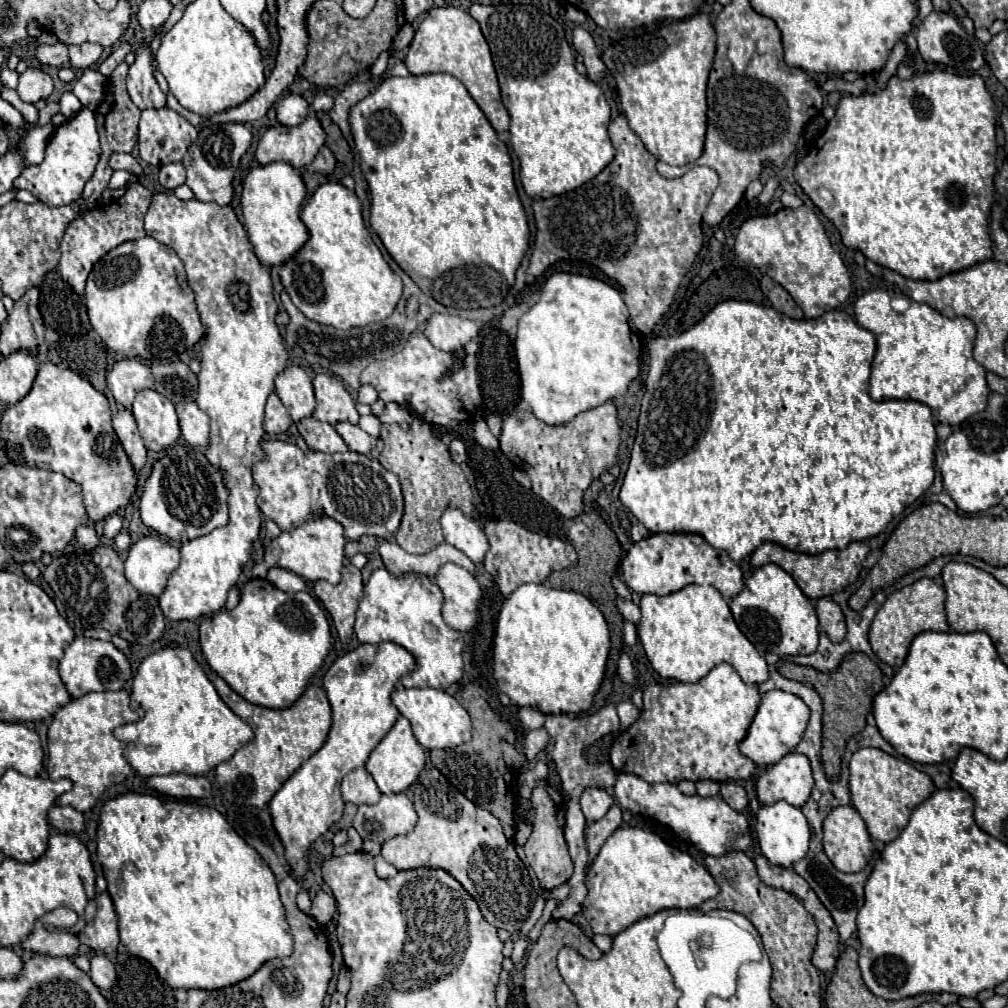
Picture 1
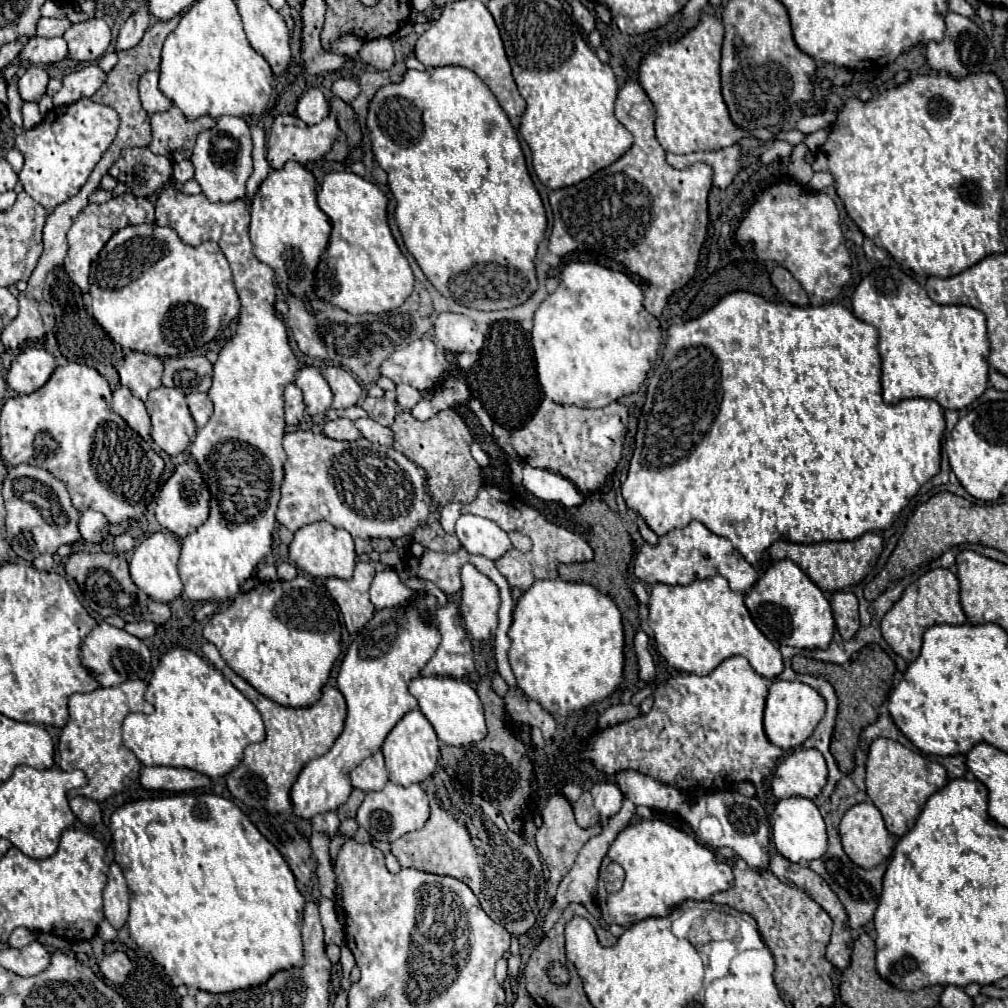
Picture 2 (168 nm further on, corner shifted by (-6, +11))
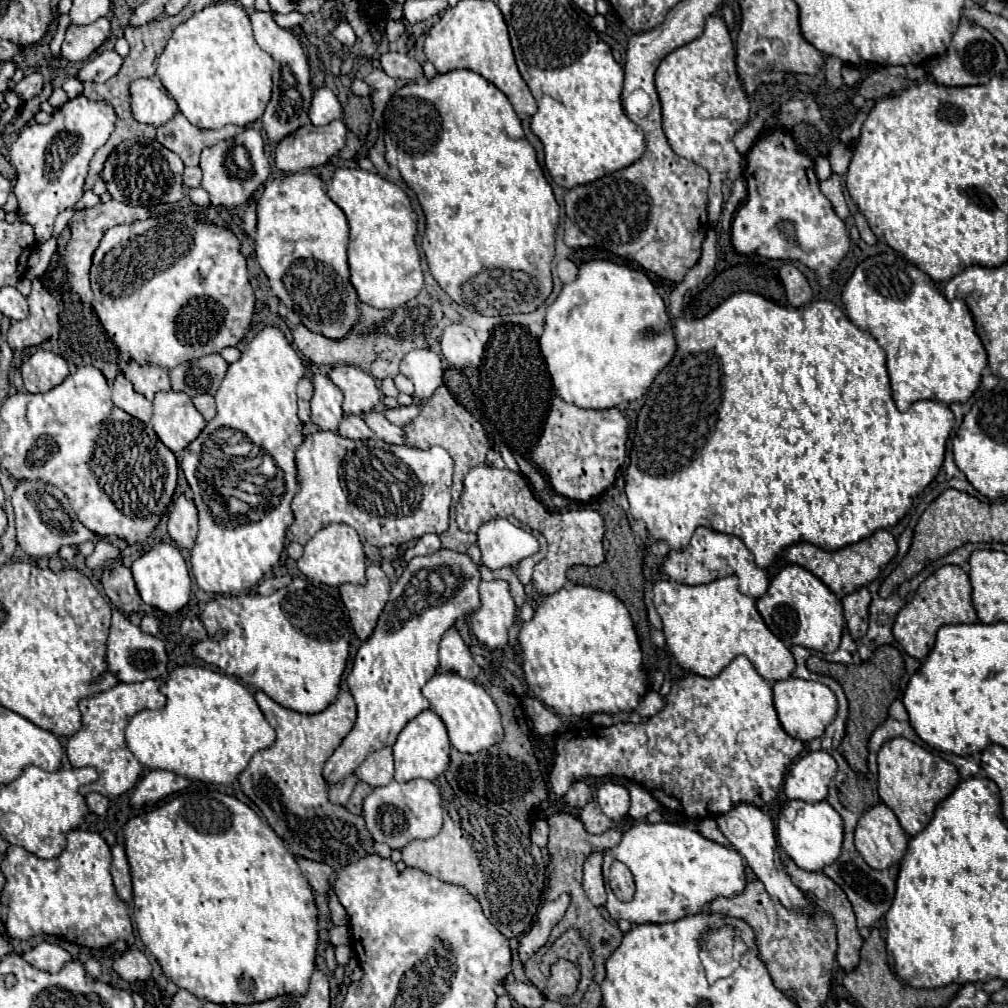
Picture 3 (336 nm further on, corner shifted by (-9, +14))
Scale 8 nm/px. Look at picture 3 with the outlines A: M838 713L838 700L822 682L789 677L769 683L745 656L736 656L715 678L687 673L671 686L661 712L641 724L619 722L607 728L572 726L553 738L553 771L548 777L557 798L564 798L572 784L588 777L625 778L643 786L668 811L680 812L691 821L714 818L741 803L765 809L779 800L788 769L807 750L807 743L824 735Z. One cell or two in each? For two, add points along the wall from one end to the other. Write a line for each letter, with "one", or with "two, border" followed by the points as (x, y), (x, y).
A: two, border (772, 683), (773, 705), (780, 725), (792, 737), (801, 739), (806, 744)

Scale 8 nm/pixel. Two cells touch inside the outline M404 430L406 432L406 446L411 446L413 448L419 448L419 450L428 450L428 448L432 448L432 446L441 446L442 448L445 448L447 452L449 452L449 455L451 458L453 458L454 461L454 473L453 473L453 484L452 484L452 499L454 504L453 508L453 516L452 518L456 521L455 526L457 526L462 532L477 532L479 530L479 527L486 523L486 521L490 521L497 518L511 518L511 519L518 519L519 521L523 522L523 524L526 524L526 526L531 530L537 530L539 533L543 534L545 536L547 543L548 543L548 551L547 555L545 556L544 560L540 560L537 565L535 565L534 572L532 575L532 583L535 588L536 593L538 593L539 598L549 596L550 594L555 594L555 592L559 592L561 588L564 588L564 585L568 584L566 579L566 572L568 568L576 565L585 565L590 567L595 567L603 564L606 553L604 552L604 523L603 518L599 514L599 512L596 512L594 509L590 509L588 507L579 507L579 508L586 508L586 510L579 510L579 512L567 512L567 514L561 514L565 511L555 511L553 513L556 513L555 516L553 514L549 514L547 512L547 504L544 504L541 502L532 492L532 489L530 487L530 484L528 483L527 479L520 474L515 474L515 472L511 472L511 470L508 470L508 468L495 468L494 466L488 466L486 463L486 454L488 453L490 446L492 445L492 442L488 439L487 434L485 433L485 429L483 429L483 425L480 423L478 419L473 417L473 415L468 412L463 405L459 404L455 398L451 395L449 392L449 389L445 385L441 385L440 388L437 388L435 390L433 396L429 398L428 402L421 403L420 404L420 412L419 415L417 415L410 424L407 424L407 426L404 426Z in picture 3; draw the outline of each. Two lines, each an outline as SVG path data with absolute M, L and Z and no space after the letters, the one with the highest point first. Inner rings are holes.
M441 385L435 390L428 402L420 404L419 415L410 424L404 426L404 430L406 432L406 446L419 448L419 450L441 446L449 452L454 461L452 499L453 502L457 502L464 492L464 481L469 471L473 467L486 463L486 454L492 442L488 439L483 425L453 398L445 385Z
M484 463L482 466L477 466L473 467L472 470L469 471L469 474L467 474L465 481L464 481L464 492L461 494L460 499L458 499L457 502L454 504L453 508L453 516L452 518L456 521L455 526L457 526L462 532L477 532L479 530L479 527L483 524L486 523L486 521L490 521L493 519L497 518L511 518L511 519L518 519L519 521L523 522L523 524L526 524L526 526L531 530L537 530L539 533L543 534L545 536L547 543L548 543L548 551L547 555L545 556L544 560L540 560L537 565L535 565L534 572L532 575L532 583L535 588L536 593L538 593L539 598L549 596L550 594L555 594L555 592L559 592L561 588L564 588L564 585L568 584L567 579L566 579L566 572L568 568L576 565L585 565L585 566L590 566L590 567L595 567L603 564L605 558L606 558L606 553L604 552L604 523L603 523L603 518L599 514L599 512L596 512L594 509L590 509L588 507L579 507L579 508L586 508L586 510L579 510L579 512L567 512L567 514L561 514L564 513L565 511L555 511L553 513L556 513L555 516L553 514L549 514L547 512L547 504L544 504L541 502L532 492L532 489L530 487L530 484L528 483L527 479L520 474L515 474L515 472L511 472L511 470L508 470L508 468L495 468L494 466L488 466L487 463Z

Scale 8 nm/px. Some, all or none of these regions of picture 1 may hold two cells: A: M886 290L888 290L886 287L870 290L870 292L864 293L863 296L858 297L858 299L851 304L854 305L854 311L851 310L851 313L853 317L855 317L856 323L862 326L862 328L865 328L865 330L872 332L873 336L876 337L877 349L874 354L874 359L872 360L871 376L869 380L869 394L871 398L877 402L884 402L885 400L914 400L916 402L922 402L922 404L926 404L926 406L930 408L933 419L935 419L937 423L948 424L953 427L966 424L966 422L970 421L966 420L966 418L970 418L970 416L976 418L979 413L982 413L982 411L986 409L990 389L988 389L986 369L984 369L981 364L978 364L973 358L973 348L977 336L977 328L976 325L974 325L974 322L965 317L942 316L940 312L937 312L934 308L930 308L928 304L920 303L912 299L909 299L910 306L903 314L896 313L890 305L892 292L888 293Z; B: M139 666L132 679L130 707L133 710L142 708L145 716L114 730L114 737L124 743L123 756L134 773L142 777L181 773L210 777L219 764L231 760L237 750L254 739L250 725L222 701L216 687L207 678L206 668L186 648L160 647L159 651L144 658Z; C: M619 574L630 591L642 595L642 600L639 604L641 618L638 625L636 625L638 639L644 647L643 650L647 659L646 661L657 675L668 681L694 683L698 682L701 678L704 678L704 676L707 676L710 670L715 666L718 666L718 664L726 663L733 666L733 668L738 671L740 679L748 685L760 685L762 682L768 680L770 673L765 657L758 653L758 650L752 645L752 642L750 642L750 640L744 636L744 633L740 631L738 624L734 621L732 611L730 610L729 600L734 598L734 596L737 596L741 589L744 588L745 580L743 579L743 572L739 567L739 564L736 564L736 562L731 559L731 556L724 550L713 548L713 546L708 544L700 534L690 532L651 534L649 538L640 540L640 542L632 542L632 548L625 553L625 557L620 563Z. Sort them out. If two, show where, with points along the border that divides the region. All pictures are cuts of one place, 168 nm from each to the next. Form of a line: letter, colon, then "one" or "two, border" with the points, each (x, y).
A: one
B: one
C: two, border (642, 595), (644, 593), (665, 595), (690, 583), (695, 583), (712, 585), (728, 601)

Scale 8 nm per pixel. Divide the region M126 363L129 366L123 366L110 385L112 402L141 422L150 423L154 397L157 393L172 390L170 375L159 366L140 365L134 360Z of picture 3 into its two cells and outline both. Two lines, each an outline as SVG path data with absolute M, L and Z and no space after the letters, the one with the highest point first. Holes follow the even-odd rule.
M127 360L129 366L122 370L125 378L131 382L135 392L145 396L147 400L153 401L157 393L172 390L170 375L164 368L153 365L140 365L134 360Z
M120 370L110 387L112 390L112 402L117 408L121 408L127 414L135 416L141 422L150 423L154 410L152 401L135 392L131 382L125 378L123 370Z

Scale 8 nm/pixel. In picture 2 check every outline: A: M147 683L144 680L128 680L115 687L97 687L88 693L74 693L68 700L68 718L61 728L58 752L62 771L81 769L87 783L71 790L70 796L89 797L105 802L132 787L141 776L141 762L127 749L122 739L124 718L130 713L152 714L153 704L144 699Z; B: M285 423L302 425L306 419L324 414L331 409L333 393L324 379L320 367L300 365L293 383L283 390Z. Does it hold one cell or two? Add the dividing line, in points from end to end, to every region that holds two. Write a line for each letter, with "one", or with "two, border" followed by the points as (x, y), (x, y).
A: one
B: two, border (294, 382), (293, 384), (301, 392), (306, 416)

